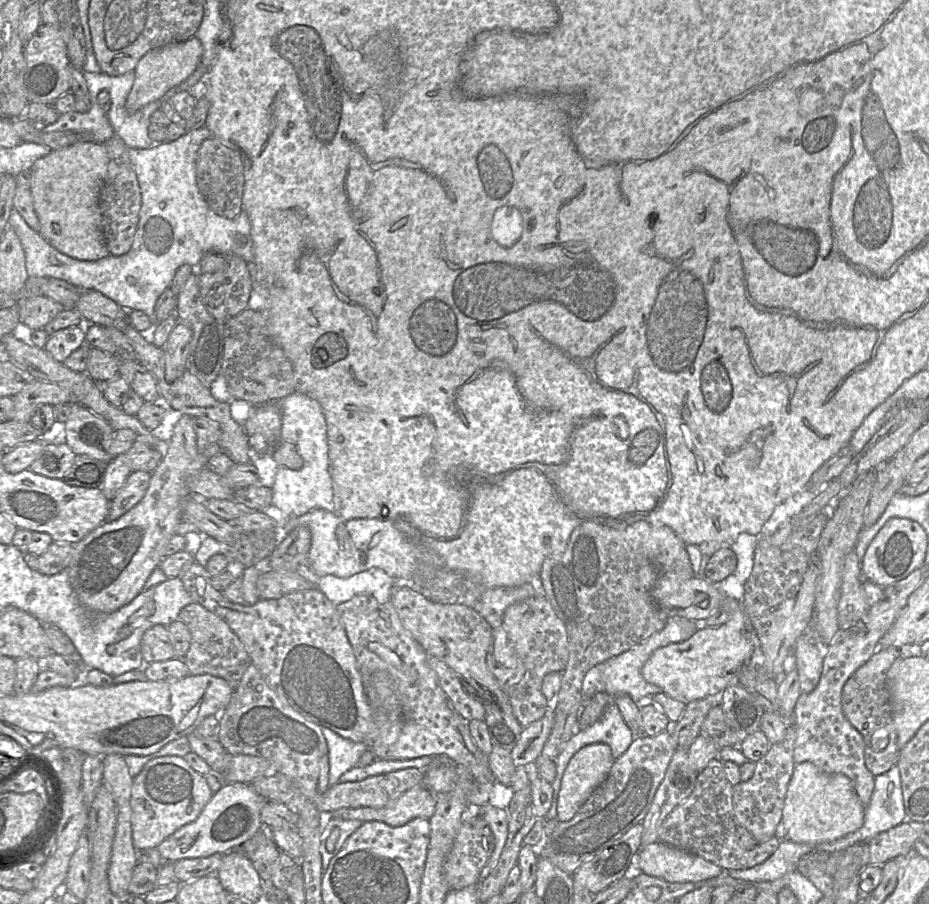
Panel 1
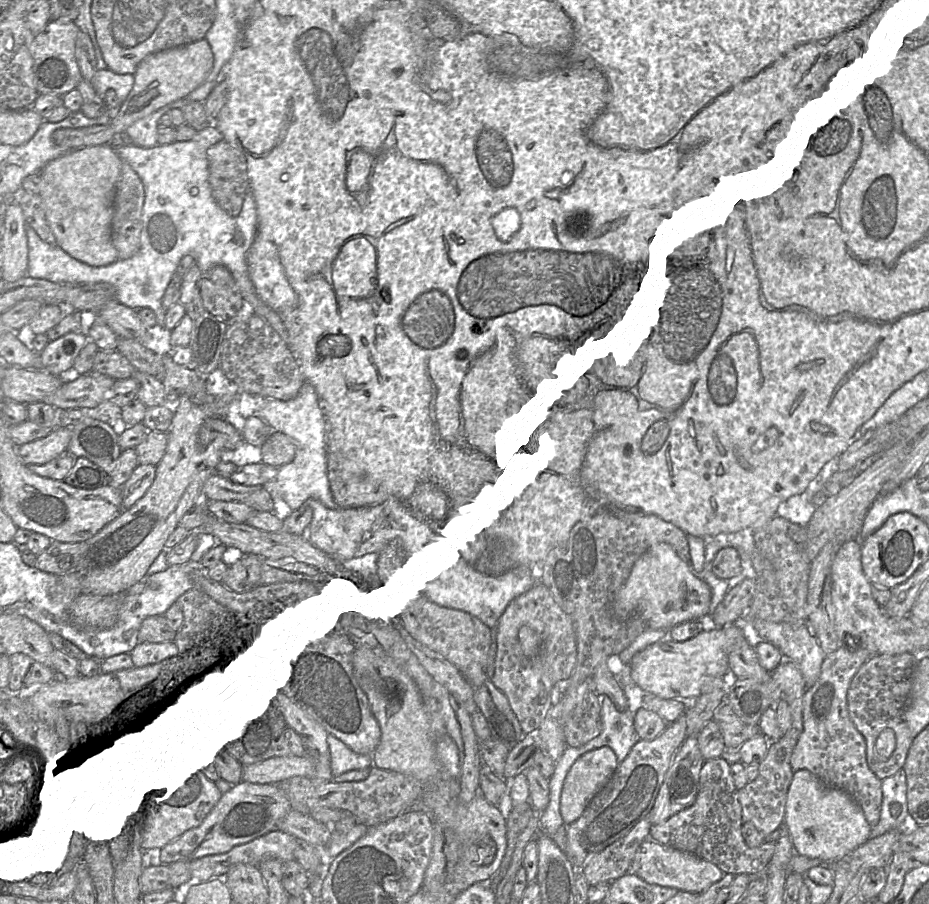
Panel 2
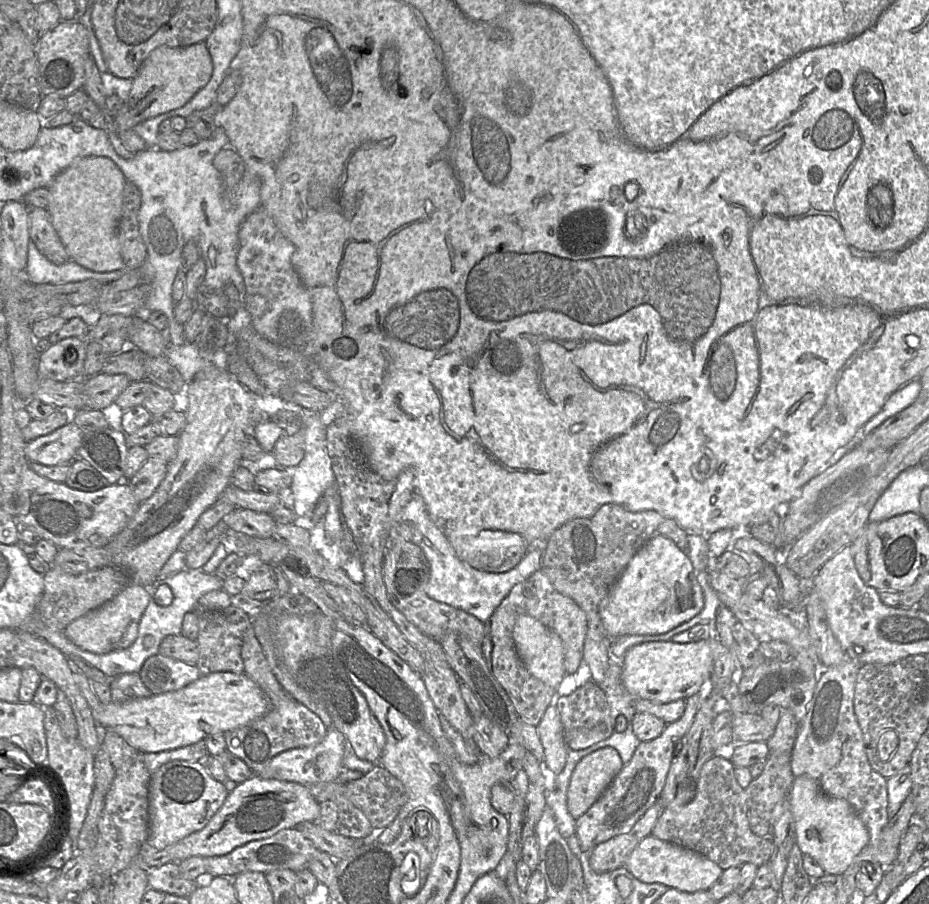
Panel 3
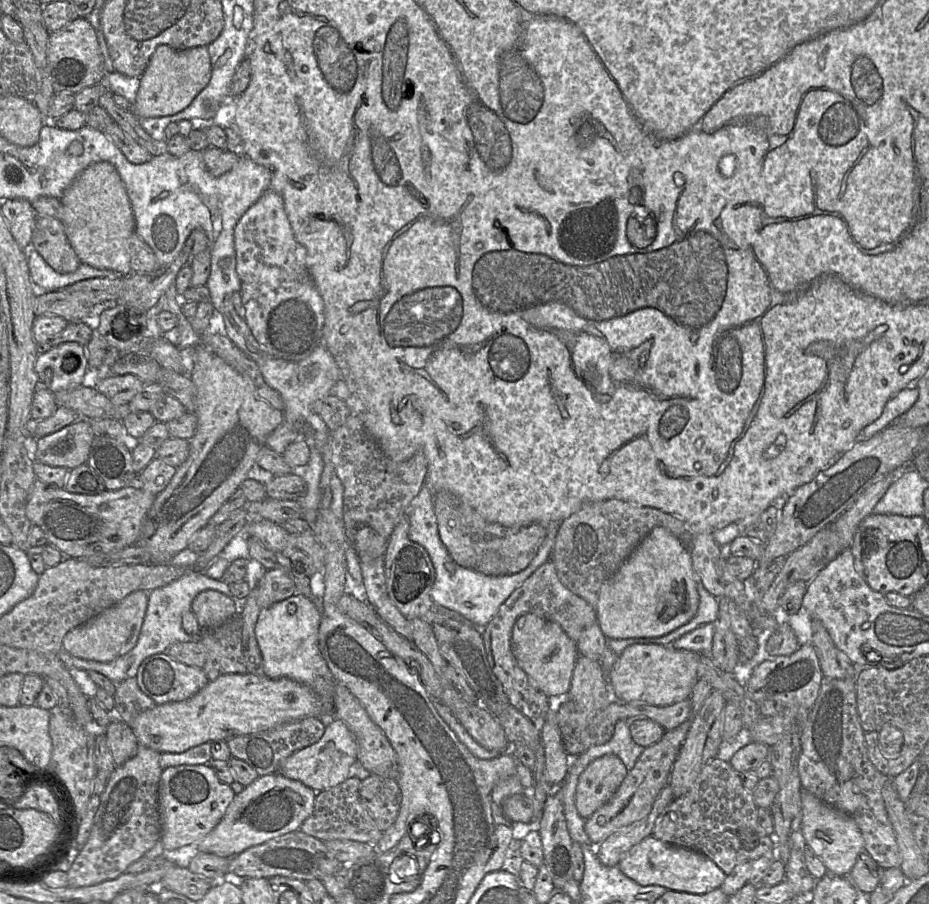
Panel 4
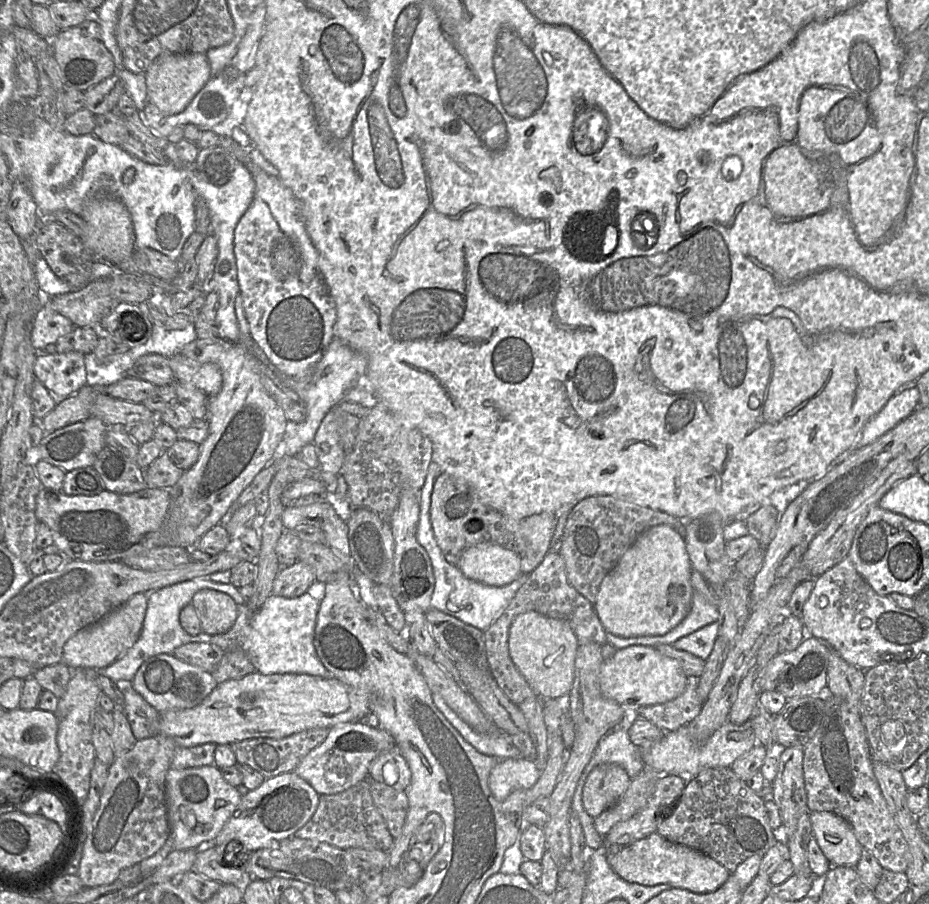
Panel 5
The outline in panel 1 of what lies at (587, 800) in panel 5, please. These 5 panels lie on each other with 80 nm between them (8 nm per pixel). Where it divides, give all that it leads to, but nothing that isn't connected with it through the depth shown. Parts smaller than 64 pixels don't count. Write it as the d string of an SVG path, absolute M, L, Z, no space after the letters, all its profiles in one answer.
M604 743L583 747L570 760L565 770L557 804L557 819L571 820L590 794L608 775L614 759Z

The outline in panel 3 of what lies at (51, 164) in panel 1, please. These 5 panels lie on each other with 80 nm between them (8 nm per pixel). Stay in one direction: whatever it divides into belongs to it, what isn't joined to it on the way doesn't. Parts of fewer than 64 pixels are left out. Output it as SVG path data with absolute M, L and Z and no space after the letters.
M90 156L76 160L48 186L47 210L70 260L94 272L128 270L118 239L125 183L123 172L110 158Z

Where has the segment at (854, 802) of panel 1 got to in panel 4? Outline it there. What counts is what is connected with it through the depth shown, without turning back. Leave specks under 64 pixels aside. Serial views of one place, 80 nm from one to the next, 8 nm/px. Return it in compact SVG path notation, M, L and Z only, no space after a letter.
M802 788L802 821L800 831L806 844L820 858L827 873L847 876L864 850L864 838L856 822L848 814L827 805L816 796Z

